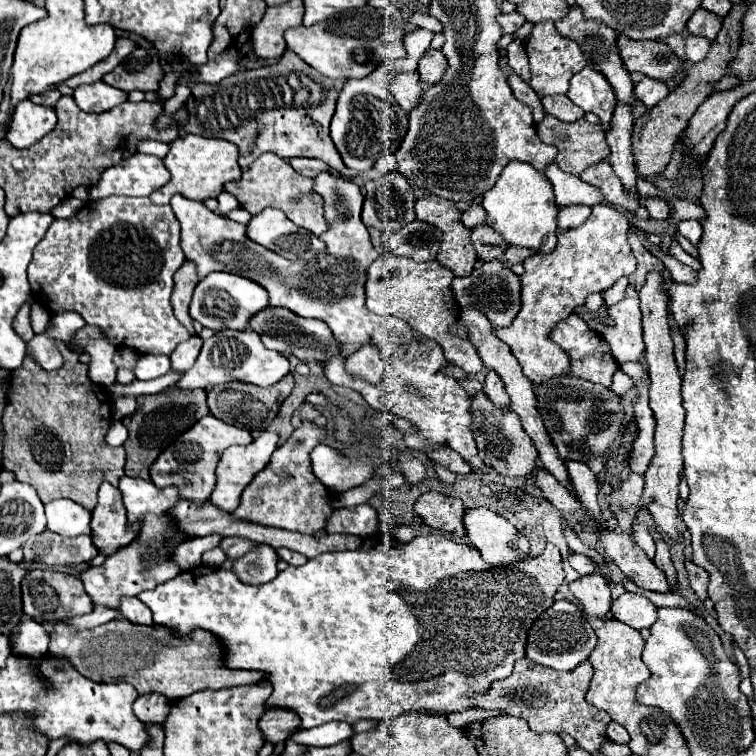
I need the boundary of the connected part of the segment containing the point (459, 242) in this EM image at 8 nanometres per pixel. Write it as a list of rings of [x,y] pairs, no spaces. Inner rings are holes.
[[[428,195],[428,197],[422,197],[416,201],[416,217],[420,221],[426,221],[434,227],[438,227],[442,233],[444,233],[444,241],[442,241],[442,249],[438,251],[436,255],[436,261],[444,267],[448,267],[456,277],[466,277],[472,273],[474,269],[474,263],[476,263],[476,251],[472,247],[472,241],[470,241],[470,229],[464,227],[462,223],[462,211],[448,199],[440,199],[436,195]]]

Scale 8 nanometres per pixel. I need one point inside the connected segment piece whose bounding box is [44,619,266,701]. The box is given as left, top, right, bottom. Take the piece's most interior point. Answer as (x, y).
(150, 658)

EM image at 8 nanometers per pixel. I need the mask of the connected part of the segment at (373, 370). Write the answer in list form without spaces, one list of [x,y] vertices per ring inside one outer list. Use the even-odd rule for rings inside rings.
[[[364,345],[358,353],[346,359],[346,371],[358,379],[368,379],[368,383],[380,383],[384,375],[384,359],[376,347]]]

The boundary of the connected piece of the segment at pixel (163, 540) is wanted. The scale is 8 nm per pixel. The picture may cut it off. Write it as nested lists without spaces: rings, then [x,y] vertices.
[[[122,477],[118,489],[124,495],[124,505],[128,511],[128,521],[134,523],[142,519],[142,531],[140,535],[114,555],[110,555],[100,567],[90,567],[86,573],[80,575],[86,593],[90,595],[94,605],[104,605],[118,609],[120,597],[124,595],[138,595],[140,591],[154,589],[160,583],[170,581],[180,573],[180,569],[172,563],[168,555],[172,555],[174,545],[184,541],[186,537],[174,527],[172,519],[168,517],[168,511],[178,501],[176,489],[158,489],[152,481],[136,479],[136,477]]]

